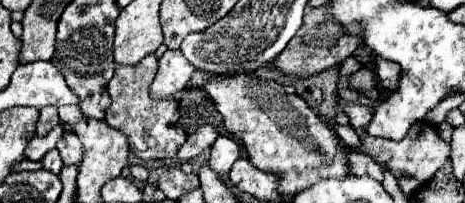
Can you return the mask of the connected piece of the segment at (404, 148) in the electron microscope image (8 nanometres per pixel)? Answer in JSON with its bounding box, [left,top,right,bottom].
[359,121,449,181]

